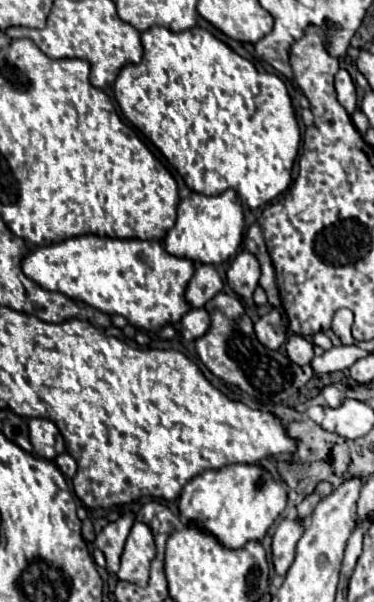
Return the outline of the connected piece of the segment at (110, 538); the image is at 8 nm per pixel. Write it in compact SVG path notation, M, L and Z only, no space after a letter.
M122 515L118 521L108 523L94 541L94 545L104 553L106 569L110 573L116 573L120 567L120 555L122 555L126 537L132 529L132 523L134 523L132 515Z

